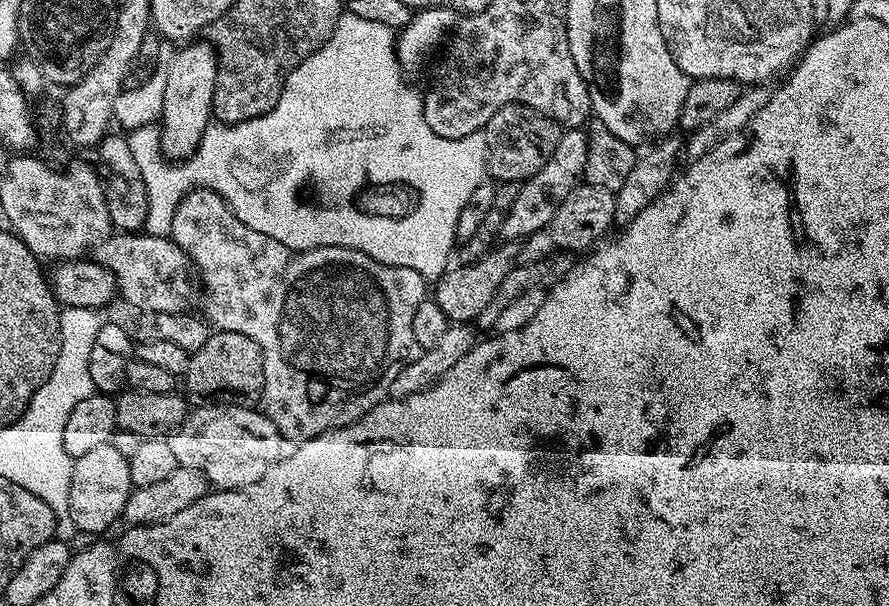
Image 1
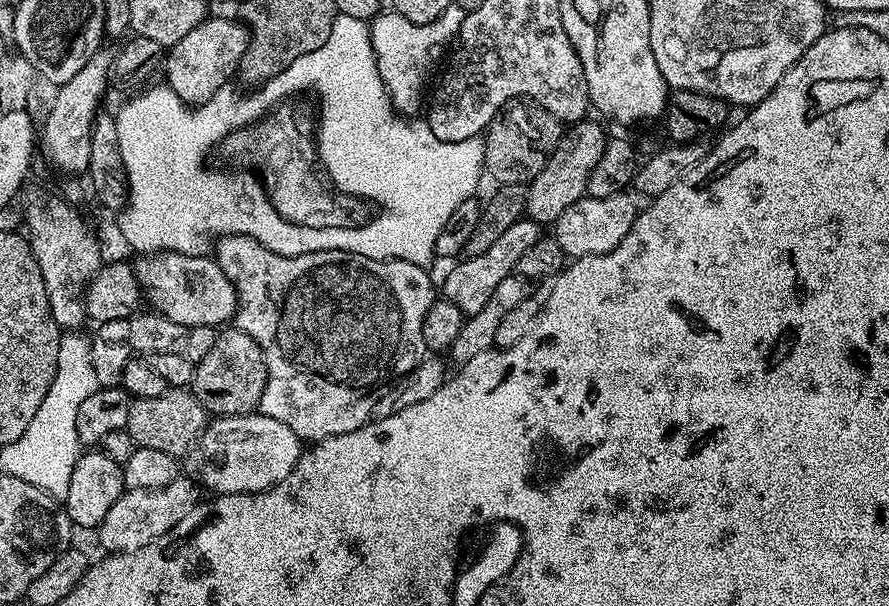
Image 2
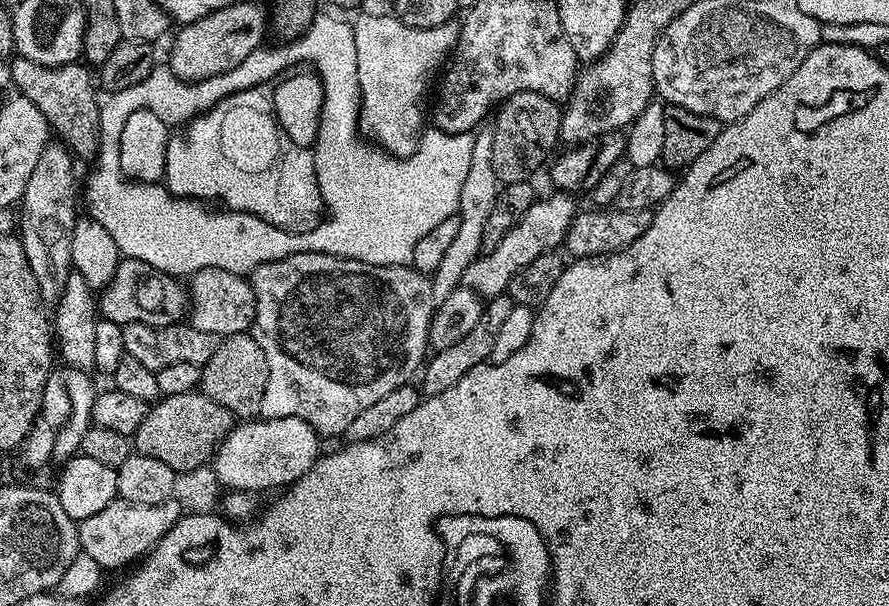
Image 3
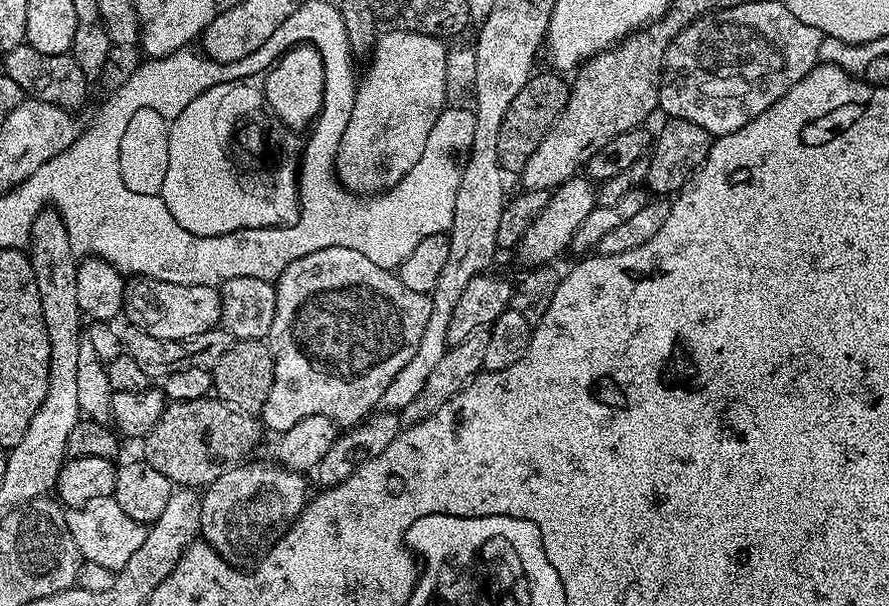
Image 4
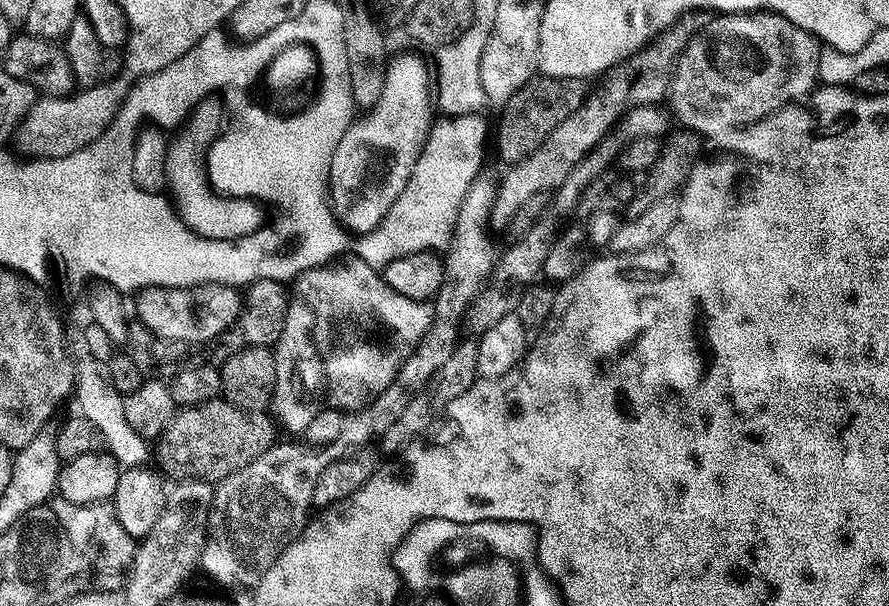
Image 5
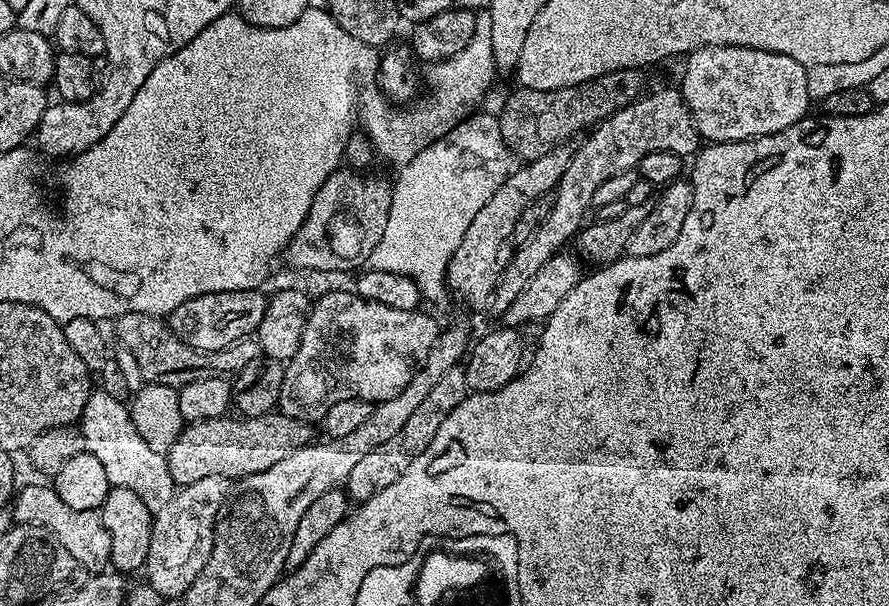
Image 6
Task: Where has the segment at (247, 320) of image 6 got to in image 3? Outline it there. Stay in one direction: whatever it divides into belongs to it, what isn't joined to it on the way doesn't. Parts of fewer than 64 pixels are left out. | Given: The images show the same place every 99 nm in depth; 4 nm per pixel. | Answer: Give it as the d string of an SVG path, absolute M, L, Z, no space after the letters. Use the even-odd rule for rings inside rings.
M124 258L119 261L109 284L99 293L98 312L103 319L121 326L142 322L161 328L181 323L189 315L190 301L185 285L177 277L158 270L150 262Z

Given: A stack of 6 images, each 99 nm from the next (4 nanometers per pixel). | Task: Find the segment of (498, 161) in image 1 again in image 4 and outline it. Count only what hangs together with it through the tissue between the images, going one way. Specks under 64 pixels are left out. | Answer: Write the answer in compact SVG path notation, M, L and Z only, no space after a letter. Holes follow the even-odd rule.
M537 71L530 77L526 86L522 86L522 90L518 90L518 98L514 98L514 102L510 102L510 110L506 110L506 118L502 118L502 130L498 134L498 158L500 167L505 173L518 174L524 169L530 154L534 154L534 150L538 150L538 142L542 142L542 138L546 138L546 134L550 130L550 126L554 126L558 114L564 112L570 91L569 81L555 71L547 71Z

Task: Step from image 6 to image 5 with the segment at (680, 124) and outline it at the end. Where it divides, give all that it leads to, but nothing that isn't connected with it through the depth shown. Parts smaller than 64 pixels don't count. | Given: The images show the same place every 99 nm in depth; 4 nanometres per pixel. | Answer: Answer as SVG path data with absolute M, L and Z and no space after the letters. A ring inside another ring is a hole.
M647 104L646 106L638 106L634 110L630 110L624 117L618 121L619 128L617 134L609 134L604 137L600 143L593 146L586 154L586 158L582 158L582 162L578 162L574 166L574 170L570 170L570 174L566 174L566 178L557 186L550 196L550 207L548 211L543 212L538 218L538 222L526 233L519 237L508 249L499 253L498 259L492 269L491 276L488 277L483 288L474 298L474 302L468 308L466 317L466 328L472 331L472 334L479 334L490 330L490 326L495 326L499 320L515 313L519 300L529 287L537 283L538 278L544 271L544 263L546 262L546 254L552 248L552 241L558 235L560 220L564 220L576 207L580 204L580 199L584 196L587 188L591 189L596 181L605 175L604 171L608 168L608 163L615 161L620 155L620 149L630 140L637 140L639 136L654 136L664 138L668 136L670 127L668 127L670 116L663 107Z

